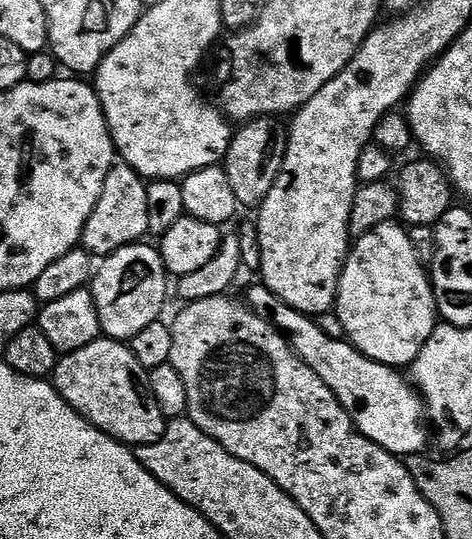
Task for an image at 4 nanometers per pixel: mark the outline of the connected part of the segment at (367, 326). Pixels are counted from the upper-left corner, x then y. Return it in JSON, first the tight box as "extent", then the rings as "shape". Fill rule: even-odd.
{"extent":[336,222,440,370],"shape":[[[389,222],[376,226],[371,232],[365,233],[358,239],[353,241],[352,247],[346,257],[346,263],[342,266],[342,275],[338,277],[338,299],[336,301],[336,313],[338,312],[338,320],[342,323],[345,339],[353,344],[357,352],[363,352],[369,360],[375,360],[381,364],[388,364],[395,370],[402,370],[413,365],[414,359],[420,354],[420,350],[424,346],[424,342],[428,342],[428,338],[432,334],[432,330],[439,323],[440,317],[438,307],[434,301],[434,288],[430,284],[430,278],[427,269],[424,267],[424,260],[418,257],[418,252],[414,249],[414,244],[410,241],[411,233],[407,231],[401,223]]]}

